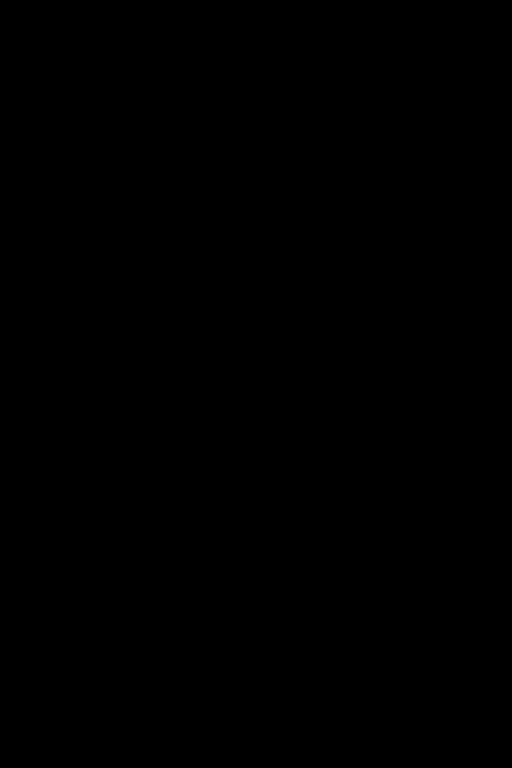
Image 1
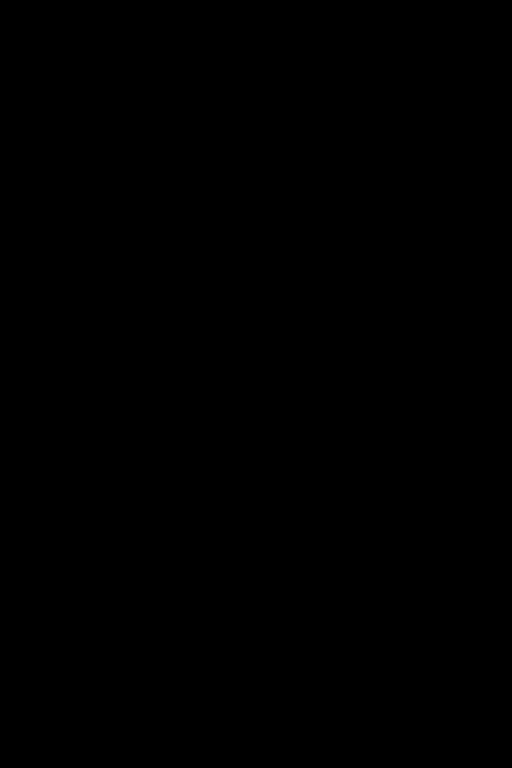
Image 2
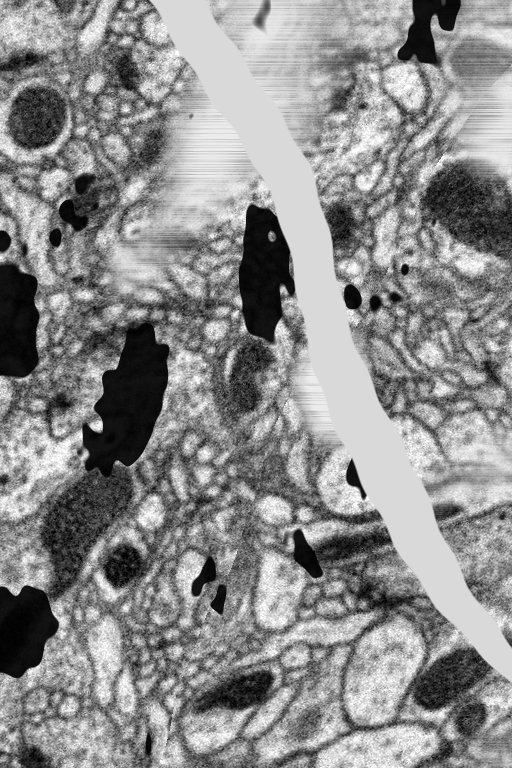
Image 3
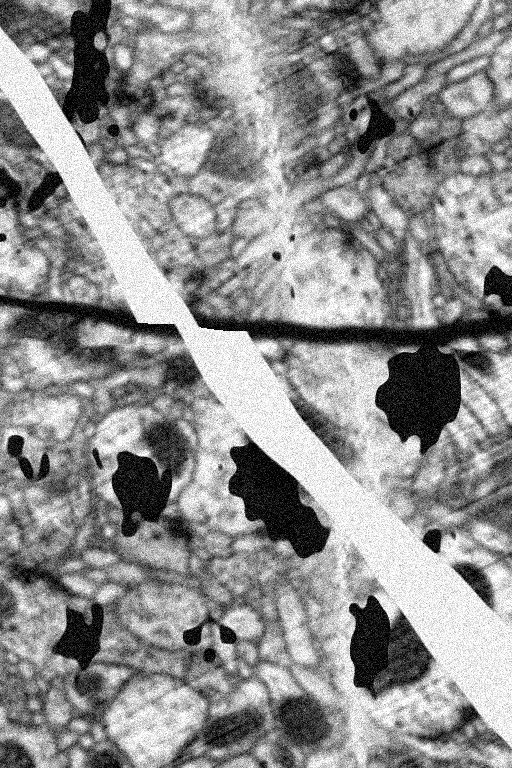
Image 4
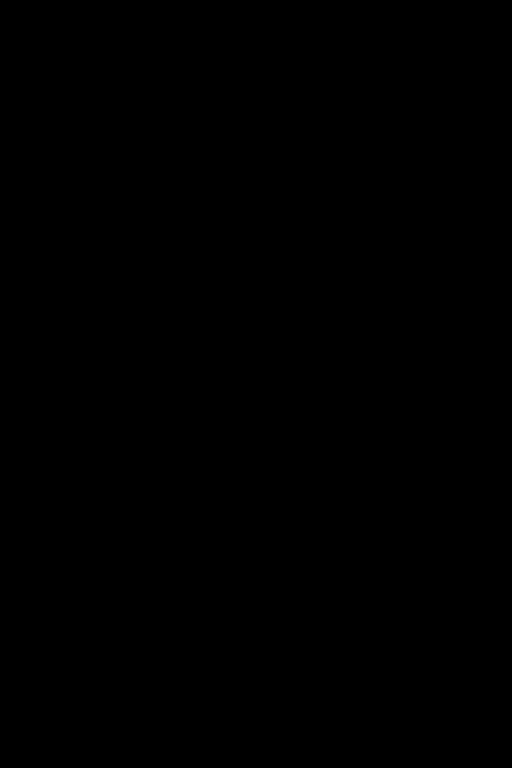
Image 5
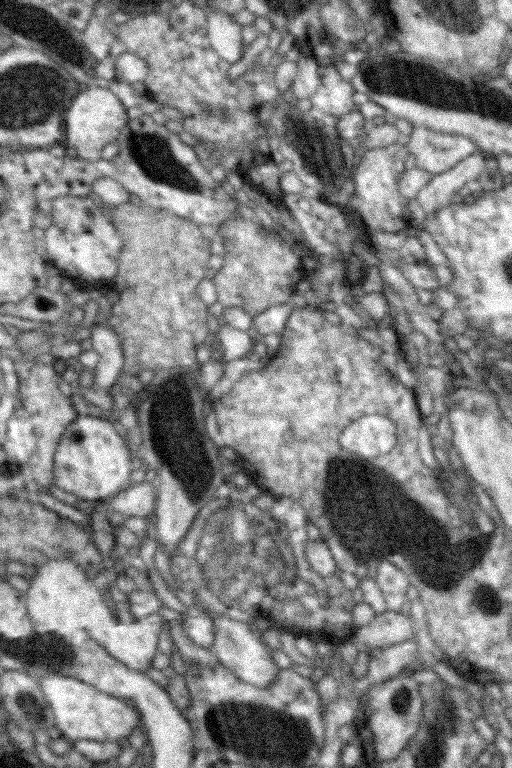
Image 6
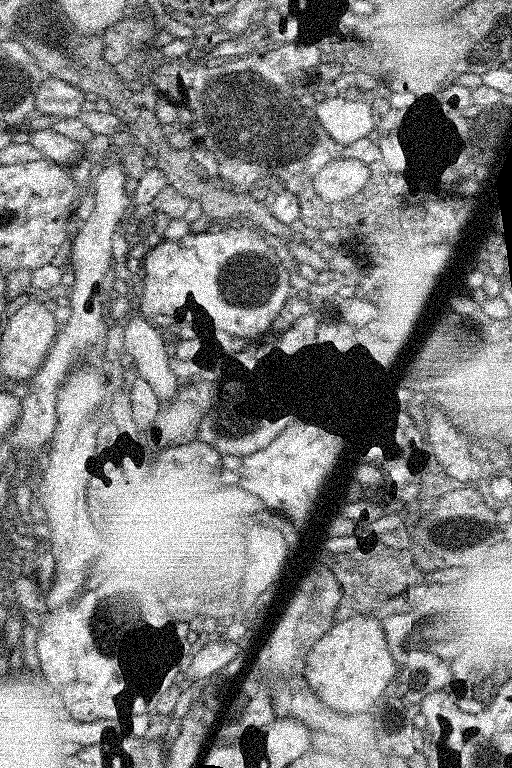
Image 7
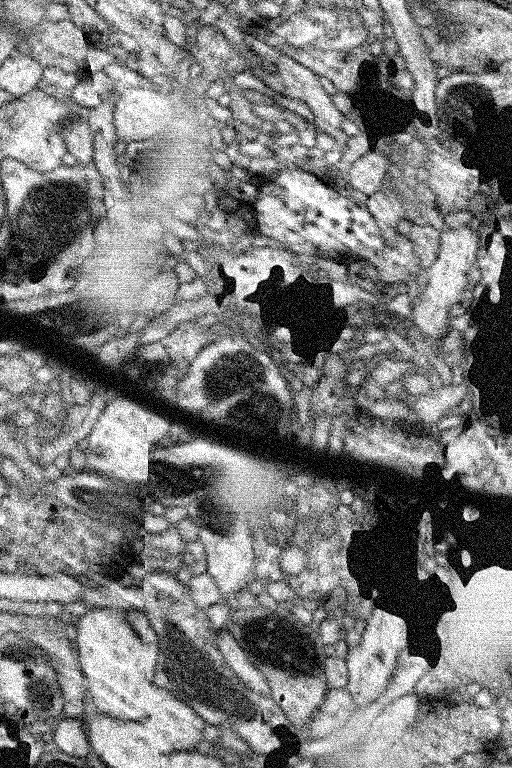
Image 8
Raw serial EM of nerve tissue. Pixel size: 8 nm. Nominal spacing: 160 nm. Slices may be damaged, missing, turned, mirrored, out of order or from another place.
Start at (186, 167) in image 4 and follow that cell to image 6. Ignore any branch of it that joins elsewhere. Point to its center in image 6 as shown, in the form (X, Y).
(92, 121)

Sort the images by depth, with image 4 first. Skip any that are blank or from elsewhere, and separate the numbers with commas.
4, 7, 8, 3, 6

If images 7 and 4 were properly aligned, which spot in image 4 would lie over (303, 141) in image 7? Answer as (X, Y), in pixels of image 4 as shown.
(219, 165)

